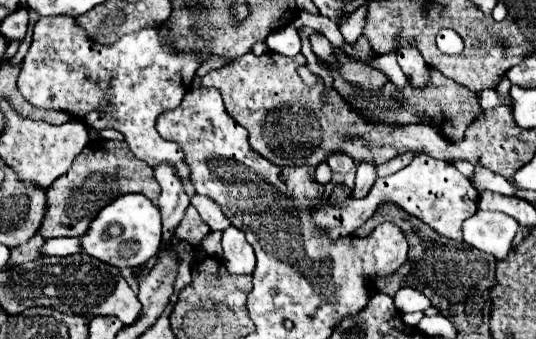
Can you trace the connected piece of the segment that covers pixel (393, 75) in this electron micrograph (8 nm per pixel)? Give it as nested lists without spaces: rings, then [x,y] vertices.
[[[395,51],[371,60],[367,60],[366,62],[371,67],[376,68],[378,71],[385,74],[388,80],[394,83],[400,94],[402,94],[402,90],[408,80],[397,63]]]

